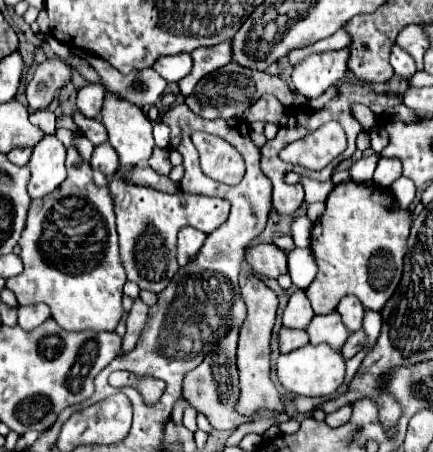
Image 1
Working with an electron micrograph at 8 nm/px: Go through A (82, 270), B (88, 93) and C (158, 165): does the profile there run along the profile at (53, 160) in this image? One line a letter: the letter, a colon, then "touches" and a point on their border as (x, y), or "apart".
A: touches (61, 183)
B: apart
C: apart

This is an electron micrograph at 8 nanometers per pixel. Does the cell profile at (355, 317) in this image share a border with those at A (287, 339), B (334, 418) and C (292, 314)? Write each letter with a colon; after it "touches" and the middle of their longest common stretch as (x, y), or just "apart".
A: apart
B: apart
C: apart

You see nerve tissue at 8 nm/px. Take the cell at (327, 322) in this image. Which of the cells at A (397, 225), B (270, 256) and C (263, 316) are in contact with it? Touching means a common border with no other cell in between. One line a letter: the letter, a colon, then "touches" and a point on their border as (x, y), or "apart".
A: touches (325, 313)
B: apart
C: apart

